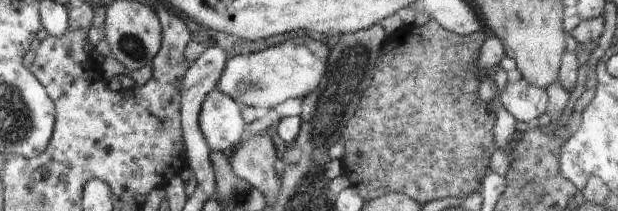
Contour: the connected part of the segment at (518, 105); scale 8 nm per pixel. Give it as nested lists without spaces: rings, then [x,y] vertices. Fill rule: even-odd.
[[[524,78],[514,83],[508,81],[504,91],[502,91],[500,99],[503,106],[517,119],[517,121],[524,121],[524,123],[531,124],[534,124],[540,115],[547,113],[547,105],[549,102],[547,90],[530,85]]]

